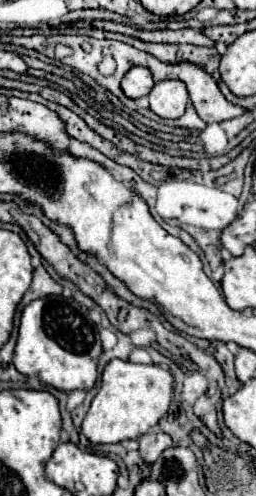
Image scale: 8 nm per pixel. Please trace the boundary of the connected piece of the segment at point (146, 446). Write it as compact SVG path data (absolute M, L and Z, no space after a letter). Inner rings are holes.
M153 429L153 431L145 433L143 437L139 437L139 455L147 465L151 465L171 445L173 445L173 441L171 441L171 437L167 437L167 433Z

